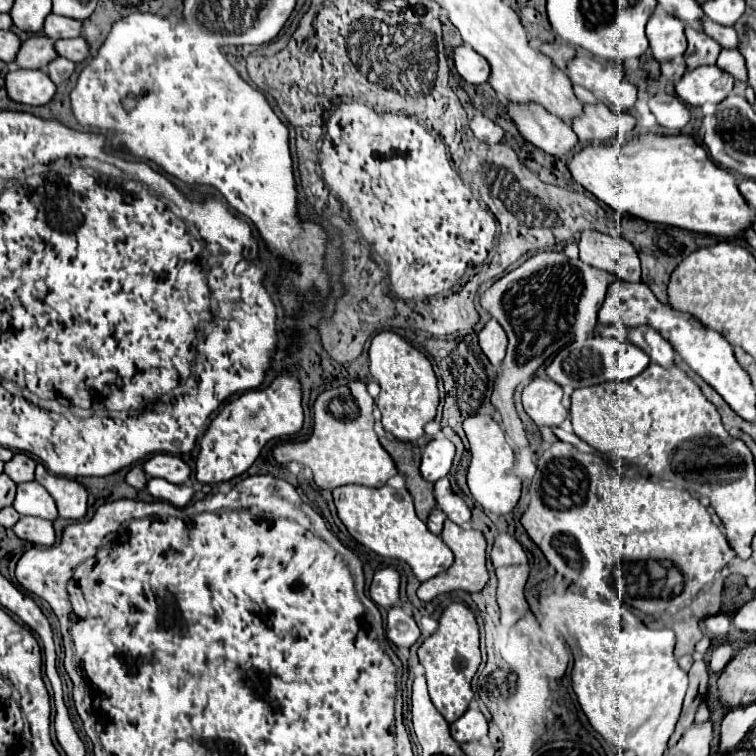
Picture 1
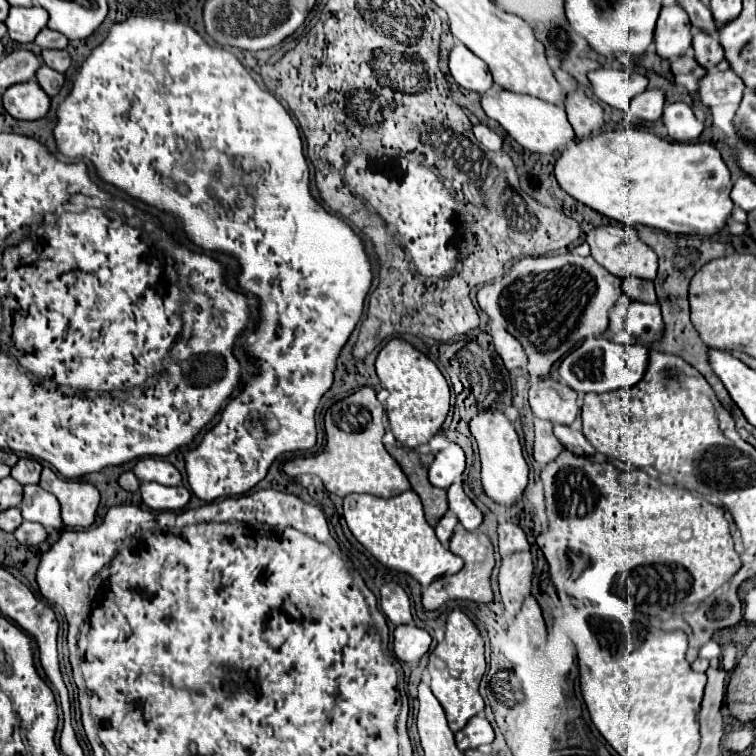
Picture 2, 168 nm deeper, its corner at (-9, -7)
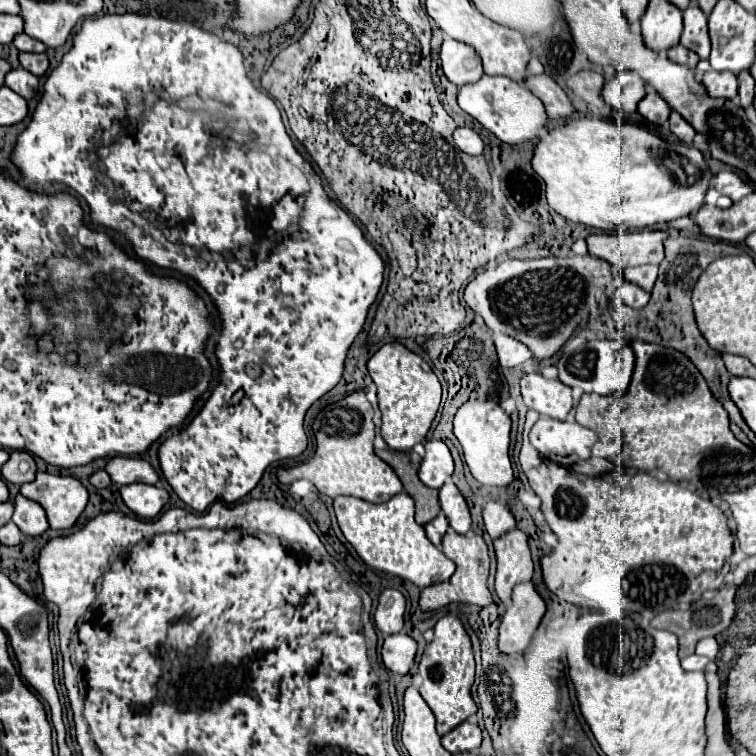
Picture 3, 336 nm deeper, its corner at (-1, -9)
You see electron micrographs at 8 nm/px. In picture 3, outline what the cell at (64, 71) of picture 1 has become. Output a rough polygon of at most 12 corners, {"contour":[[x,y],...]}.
{"contour":[[12,69],[4,85],[30,101],[38,91],[38,77],[26,69]]}

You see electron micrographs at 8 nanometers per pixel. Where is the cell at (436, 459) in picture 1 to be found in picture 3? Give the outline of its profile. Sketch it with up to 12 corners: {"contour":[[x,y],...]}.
{"contour":[[426,441],[418,471],[426,487],[440,489],[454,471],[446,443]]}

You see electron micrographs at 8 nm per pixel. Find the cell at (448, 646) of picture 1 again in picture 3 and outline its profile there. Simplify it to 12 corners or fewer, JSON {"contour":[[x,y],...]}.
{"contour":[[458,617],[436,623],[418,691],[438,735],[476,713],[472,643]]}

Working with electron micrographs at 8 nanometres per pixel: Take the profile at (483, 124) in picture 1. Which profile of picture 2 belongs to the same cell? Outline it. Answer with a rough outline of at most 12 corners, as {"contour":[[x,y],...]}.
{"contour":[[474,125],[474,135],[490,151],[502,149],[500,139],[492,129]]}

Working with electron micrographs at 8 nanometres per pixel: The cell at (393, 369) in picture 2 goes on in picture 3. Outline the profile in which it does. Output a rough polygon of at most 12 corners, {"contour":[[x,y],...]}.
{"contour":[[402,343],[368,361],[382,437],[398,451],[426,439],[442,385]]}

